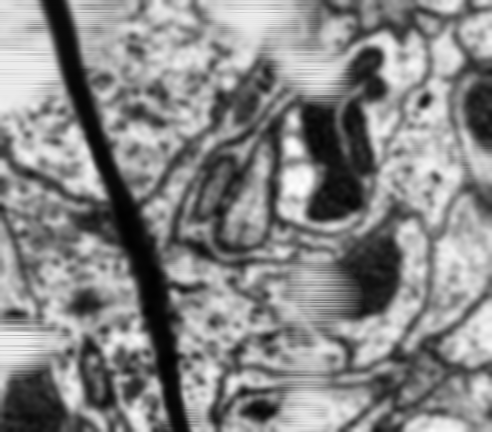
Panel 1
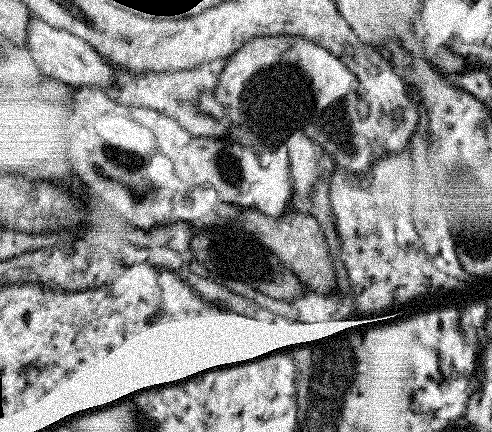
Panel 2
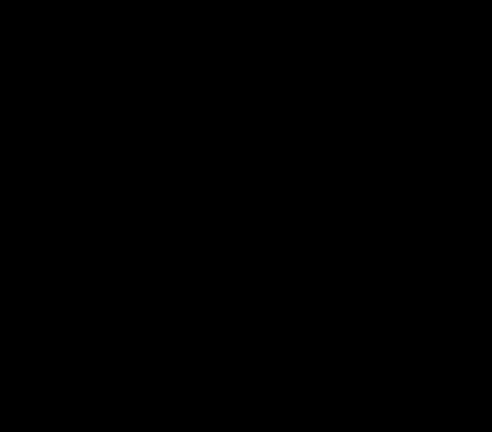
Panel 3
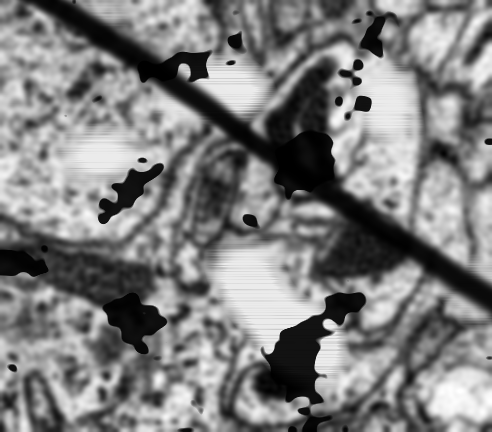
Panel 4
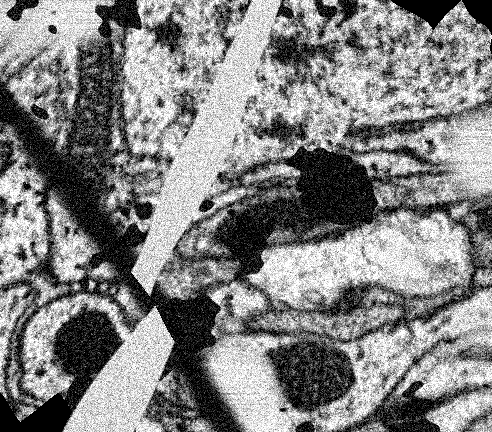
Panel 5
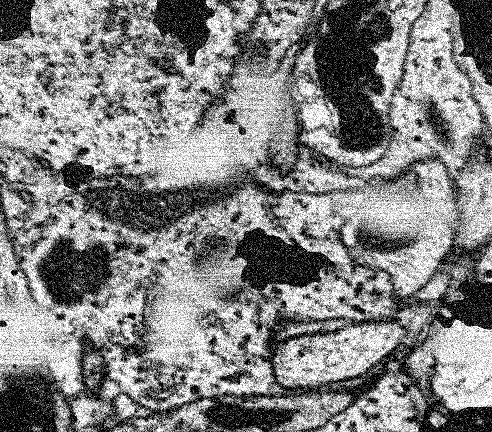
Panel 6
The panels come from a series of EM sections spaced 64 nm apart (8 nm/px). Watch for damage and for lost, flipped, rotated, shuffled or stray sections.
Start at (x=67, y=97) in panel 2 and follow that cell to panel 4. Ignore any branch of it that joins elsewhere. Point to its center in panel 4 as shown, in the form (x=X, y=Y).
(x=386, y=33)

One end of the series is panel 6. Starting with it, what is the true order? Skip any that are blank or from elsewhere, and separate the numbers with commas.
6, 1, 4, 2, 5

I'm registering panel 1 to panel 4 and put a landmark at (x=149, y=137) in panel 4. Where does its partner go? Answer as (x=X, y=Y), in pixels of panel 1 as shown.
(x=156, y=120)

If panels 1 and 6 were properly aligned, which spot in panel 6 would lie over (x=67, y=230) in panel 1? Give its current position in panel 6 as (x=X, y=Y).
(x=53, y=201)

